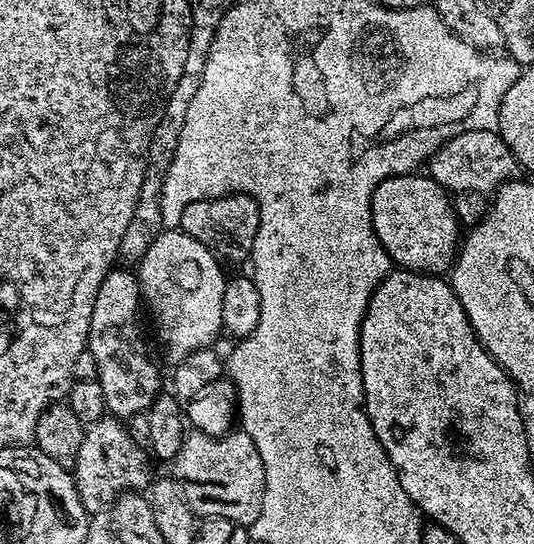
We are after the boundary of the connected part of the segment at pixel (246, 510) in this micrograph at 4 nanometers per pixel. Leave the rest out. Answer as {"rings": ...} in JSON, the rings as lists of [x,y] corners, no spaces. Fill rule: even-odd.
{"rings":[[[240,428],[223,435],[205,435],[194,429],[186,433],[179,452],[171,459],[172,477],[181,483],[181,491],[194,514],[202,519],[226,518],[238,526],[252,528],[263,512],[265,473],[255,440]]]}

